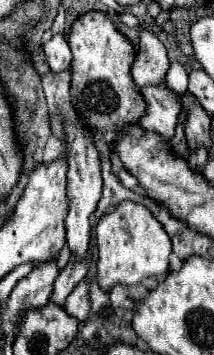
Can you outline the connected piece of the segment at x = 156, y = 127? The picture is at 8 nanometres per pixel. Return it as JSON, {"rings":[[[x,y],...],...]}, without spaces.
{"rings":[[[162,83],[160,87],[144,87],[140,91],[146,101],[146,113],[140,117],[138,125],[146,131],[158,133],[164,141],[170,141],[178,125],[180,103],[176,103],[176,93]]]}

